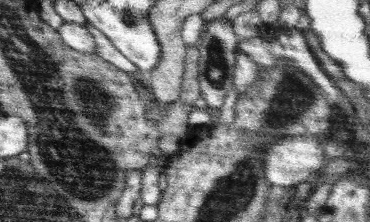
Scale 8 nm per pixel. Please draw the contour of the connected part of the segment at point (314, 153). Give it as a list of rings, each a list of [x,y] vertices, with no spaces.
[[[292,136],[280,140],[266,152],[264,177],[270,184],[290,192],[300,182],[306,182],[312,174],[318,174],[325,167],[328,159],[323,147],[314,136]]]

